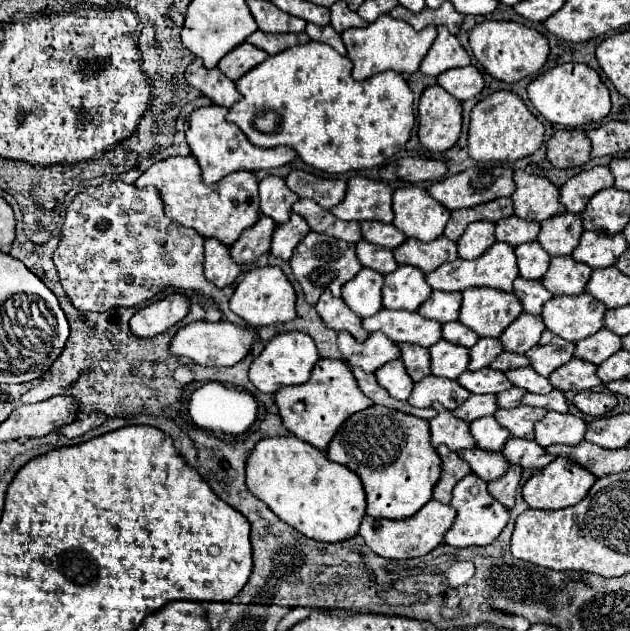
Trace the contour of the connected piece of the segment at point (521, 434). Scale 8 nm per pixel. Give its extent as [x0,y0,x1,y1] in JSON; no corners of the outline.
[494,406,546,438]

